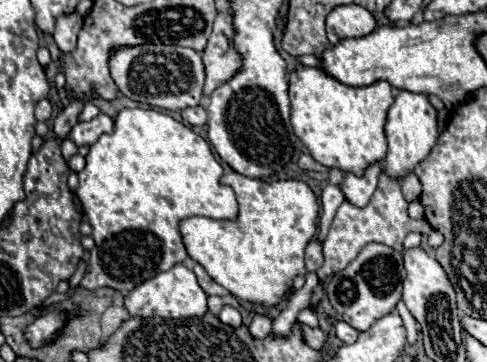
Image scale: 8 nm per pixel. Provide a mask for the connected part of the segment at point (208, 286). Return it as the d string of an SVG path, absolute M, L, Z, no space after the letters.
M194 264L194 274L196 274L196 278L198 278L200 288L202 288L208 296L226 296L226 294L228 294L228 290L226 290L224 286L216 284L216 282L206 274L206 270L204 270L200 264Z

